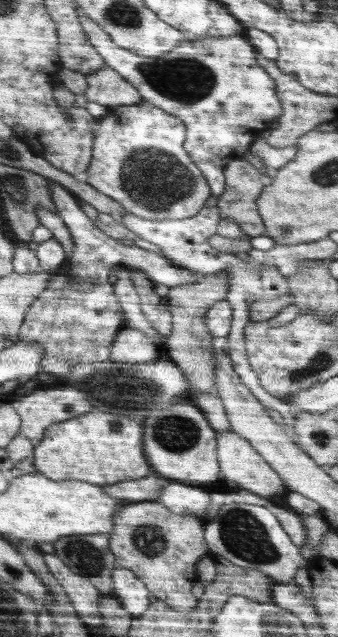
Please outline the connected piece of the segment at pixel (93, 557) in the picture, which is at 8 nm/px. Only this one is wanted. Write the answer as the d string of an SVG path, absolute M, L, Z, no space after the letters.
M109 534L67 535L55 541L55 553L79 575L85 575L101 587L103 593L114 591L112 573L116 559L109 547Z

